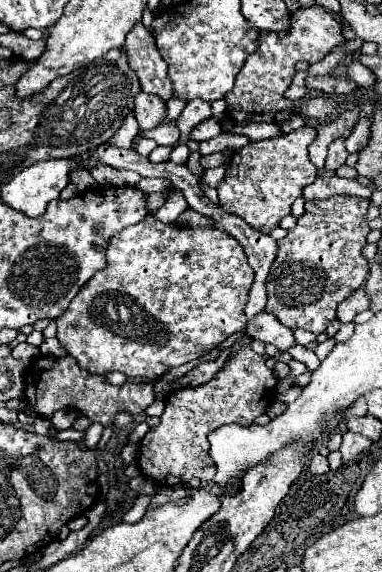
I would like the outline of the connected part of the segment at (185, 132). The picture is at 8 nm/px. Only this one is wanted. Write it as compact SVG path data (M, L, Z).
M193 99L185 105L183 113L177 119L177 129L181 131L181 143L185 143L189 139L189 133L195 125L199 125L201 121L211 117L211 105L203 99Z

